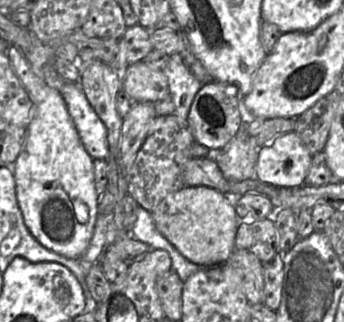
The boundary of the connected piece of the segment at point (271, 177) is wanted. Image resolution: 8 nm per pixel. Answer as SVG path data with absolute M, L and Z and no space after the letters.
M295 132L286 133L260 148L256 178L277 188L299 188L305 185L312 158Z

